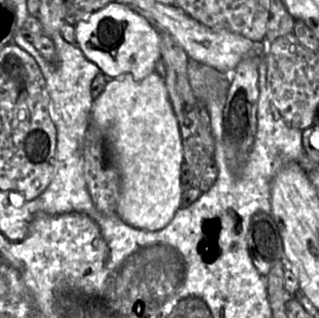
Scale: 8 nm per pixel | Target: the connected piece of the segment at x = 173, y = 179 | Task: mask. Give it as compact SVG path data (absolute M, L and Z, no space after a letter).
M155 71L142 80L125 75L108 82L103 93L93 102L91 123L104 134L108 158L120 174L117 216L127 225L140 230L153 232L163 229L180 209L183 195L180 173L184 162L179 124L164 78Z

